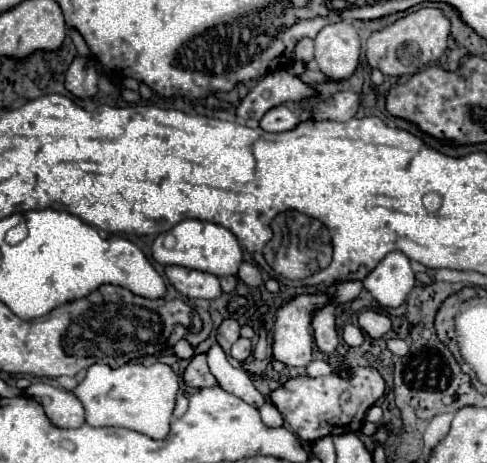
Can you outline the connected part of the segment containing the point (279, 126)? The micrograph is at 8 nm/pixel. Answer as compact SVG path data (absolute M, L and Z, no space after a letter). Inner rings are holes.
M274 106L260 120L260 128L266 132L286 132L298 124L300 124L298 116L286 106Z

